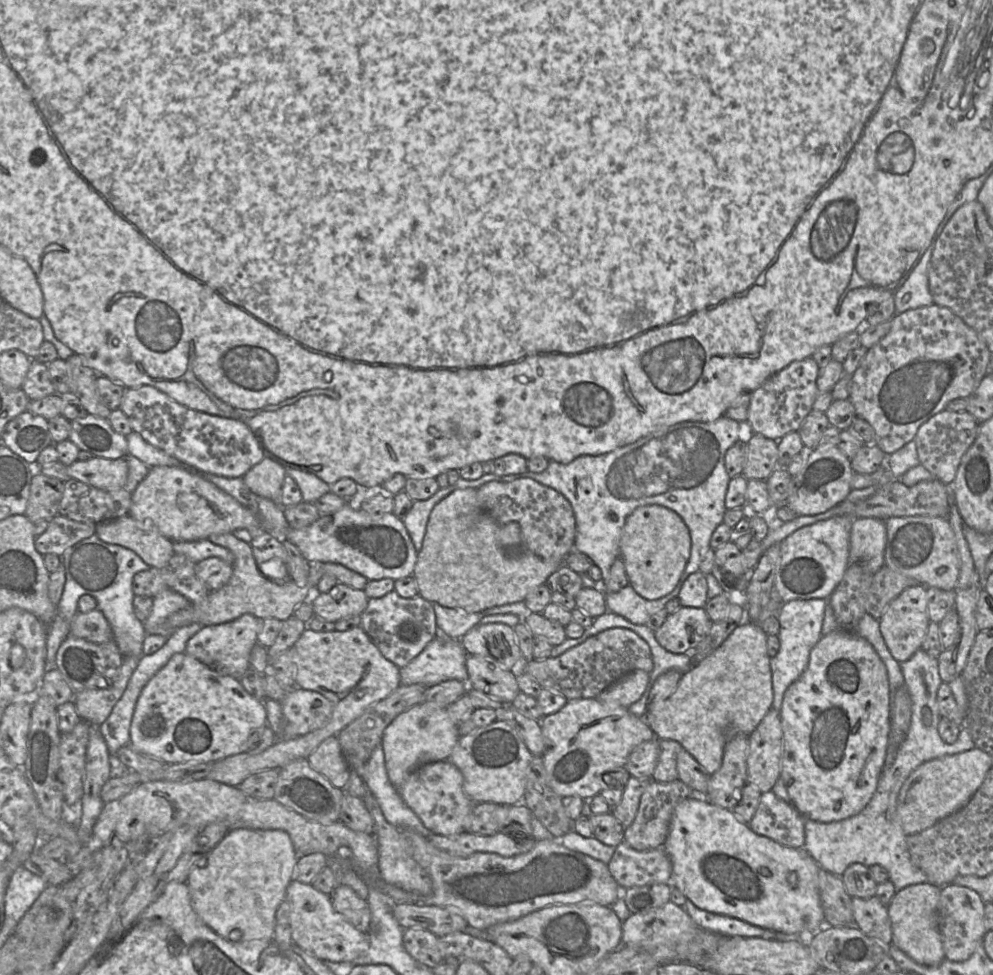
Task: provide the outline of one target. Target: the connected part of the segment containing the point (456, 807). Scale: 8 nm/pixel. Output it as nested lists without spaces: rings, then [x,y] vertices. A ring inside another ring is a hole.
[[[448,759],[421,765],[409,774],[398,792],[423,825],[433,834],[442,836],[464,832],[465,819],[475,804],[464,791],[462,773]]]

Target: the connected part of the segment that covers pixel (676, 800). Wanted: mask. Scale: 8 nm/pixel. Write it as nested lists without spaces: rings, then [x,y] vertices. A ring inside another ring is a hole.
[[[677,779],[671,782],[652,780],[640,798],[640,804],[633,822],[625,828],[624,841],[633,849],[645,851],[662,847],[669,833],[670,823],[675,807],[690,797],[702,797],[699,793]]]

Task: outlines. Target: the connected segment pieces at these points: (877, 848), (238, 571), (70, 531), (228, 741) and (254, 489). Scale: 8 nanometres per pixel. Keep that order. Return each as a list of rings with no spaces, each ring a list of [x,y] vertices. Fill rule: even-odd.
[[[919,649],[910,659],[902,662],[900,667],[904,676],[905,685],[907,686],[911,697],[912,714],[908,732],[898,749],[895,761],[890,767],[885,767],[884,762],[884,769],[881,773],[874,795],[866,807],[857,815],[830,823],[821,823],[809,818],[804,818],[805,842],[803,847],[803,849],[820,865],[821,868],[837,876],[841,876],[846,868],[853,863],[861,863],[867,867],[880,865],[887,870],[889,880],[894,884],[896,891],[912,884],[928,881],[925,873],[912,863],[907,848],[906,835],[899,823],[897,803],[902,785],[912,771],[922,763],[945,755],[965,752],[976,747],[971,734],[966,727],[960,727],[958,739],[953,744],[944,742],[939,735],[938,723],[941,716],[937,705],[937,691],[942,680],[939,674],[938,658],[932,657],[924,650]]]
[[[232,533],[212,534],[209,536],[208,540],[227,548],[234,555],[232,576],[227,584],[217,590],[211,591],[200,603],[190,604],[187,608],[171,614],[167,618],[167,627],[169,627],[169,631],[174,631],[191,623],[200,623],[204,626],[222,624],[235,620],[247,613],[262,620],[276,618],[285,621],[293,616],[294,610],[299,604],[309,600],[315,593],[315,587],[324,574],[334,575],[339,583],[346,584],[357,590],[364,590],[369,581],[361,574],[354,572],[341,564],[331,562],[310,562],[310,571],[306,586],[298,586],[292,580],[276,582],[265,577],[259,571],[254,559],[251,544],[236,538]]]
[[[60,514],[49,520],[48,528],[35,539],[35,548],[42,554],[62,556],[65,550],[95,534],[96,524],[82,523]]]
[[[182,652],[174,654],[143,688],[130,726],[130,743],[165,763],[213,763],[246,752],[250,735],[266,724],[264,701],[250,695],[240,679],[222,675]]]
[[[263,458],[242,478],[252,493],[270,499],[280,505],[285,476],[286,470],[284,466],[270,458]]]

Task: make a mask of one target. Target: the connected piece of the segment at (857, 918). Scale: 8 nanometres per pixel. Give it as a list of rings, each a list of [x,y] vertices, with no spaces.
[[[852,897],[852,909],[854,926],[885,946],[892,943],[888,909],[877,897]]]

